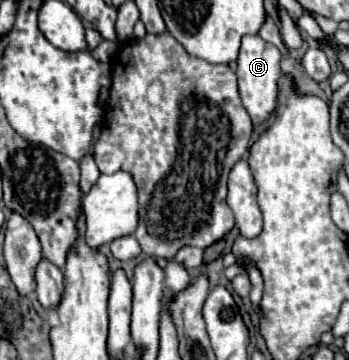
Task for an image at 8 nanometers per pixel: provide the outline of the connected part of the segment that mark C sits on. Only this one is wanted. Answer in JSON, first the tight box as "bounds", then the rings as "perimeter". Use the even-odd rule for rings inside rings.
{"bounds":[238,35,282,125],"perimeter":[[[244,35],[240,55],[238,55],[238,87],[242,95],[242,103],[252,119],[254,125],[260,125],[266,121],[274,107],[276,107],[276,95],[278,95],[278,79],[282,75],[280,71],[280,51],[276,45],[264,41],[260,35]]]}

